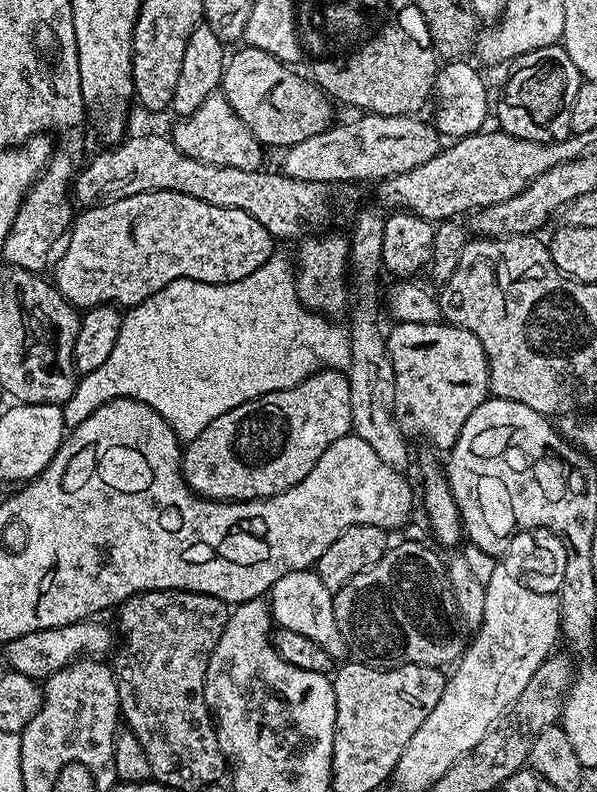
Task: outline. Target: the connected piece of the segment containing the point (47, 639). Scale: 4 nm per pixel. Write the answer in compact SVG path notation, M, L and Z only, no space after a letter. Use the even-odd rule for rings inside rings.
M81 622L79 624L67 624L57 628L46 630L34 630L30 634L22 634L14 638L10 643L3 645L2 652L8 659L7 667L14 672L21 672L37 682L43 682L57 674L63 673L71 665L73 660L84 657L104 658L113 651L114 632L104 624L92 624L93 622Z

